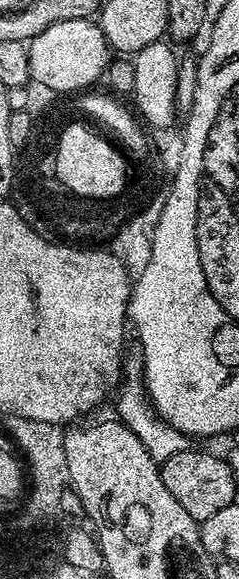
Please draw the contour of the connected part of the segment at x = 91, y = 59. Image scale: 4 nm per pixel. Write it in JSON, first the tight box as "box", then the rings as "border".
{"box":[27,19,111,95],"border":[[[67,19],[47,27],[43,35],[33,38],[27,45],[29,51],[29,76],[34,82],[46,85],[46,90],[59,95],[73,95],[88,90],[105,76],[111,60],[111,50],[100,24],[93,19]]]}

